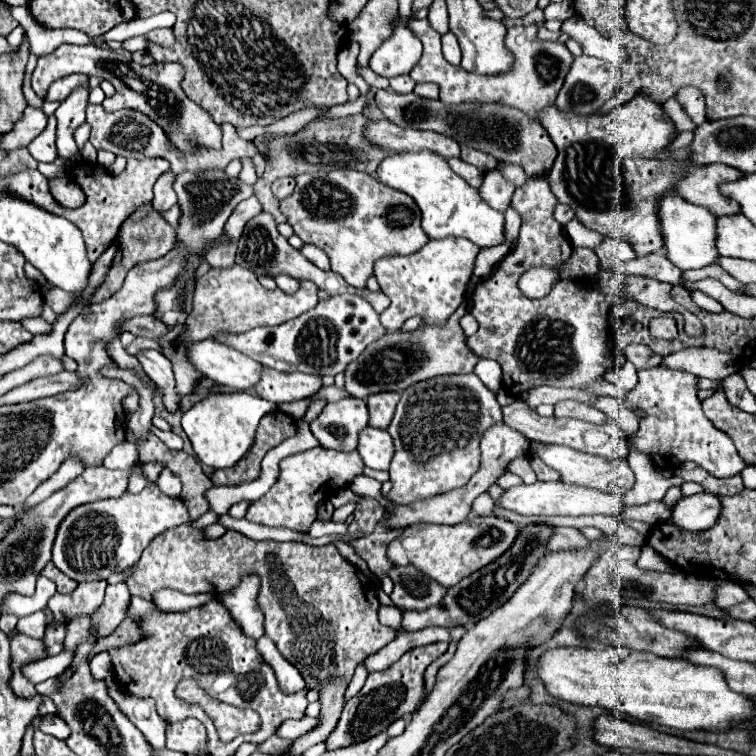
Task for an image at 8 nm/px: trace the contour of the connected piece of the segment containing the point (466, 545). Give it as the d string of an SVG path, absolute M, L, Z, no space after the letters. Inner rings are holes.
M468 516L456 526L416 524L402 530L402 534L390 542L388 556L393 565L416 566L428 578L452 588L462 578L500 558L512 546L512 540L516 540L516 532L520 532L516 524L498 516Z

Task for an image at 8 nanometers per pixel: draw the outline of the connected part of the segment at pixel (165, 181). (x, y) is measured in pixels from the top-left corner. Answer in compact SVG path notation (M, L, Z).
M170 170L164 176L160 176L160 180L156 180L154 184L154 200L152 206L158 212L166 212L168 208L172 208L176 204L176 194L172 190L172 184L176 180L176 174Z

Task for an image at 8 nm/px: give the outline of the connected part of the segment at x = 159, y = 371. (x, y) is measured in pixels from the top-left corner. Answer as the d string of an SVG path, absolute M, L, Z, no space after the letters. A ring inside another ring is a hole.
M144 350L136 356L144 368L144 372L150 376L150 380L162 390L162 404L168 412L178 412L182 404L182 396L176 392L176 380L172 372L170 360L160 350Z

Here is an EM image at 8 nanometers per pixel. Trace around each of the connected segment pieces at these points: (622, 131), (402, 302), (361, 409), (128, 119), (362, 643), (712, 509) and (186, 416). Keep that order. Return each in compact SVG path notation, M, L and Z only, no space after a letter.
M638 94L608 114L576 116L574 112L560 112L556 104L552 104L540 110L538 120L546 128L548 136L552 136L552 142L558 150L552 170L546 174L546 180L558 202L568 204L586 228L602 236L620 236L630 240L638 256L646 256L662 248L664 236L660 236L660 226L656 220L656 200L660 200L664 192L674 192L680 176L684 176L684 164L692 164L690 156L676 156L668 150L678 134L674 122L662 112L662 106L644 94Z
M464 238L430 240L422 250L410 256L384 256L374 264L374 276L382 292L390 298L390 306L380 314L382 326L392 332L412 318L422 316L426 324L444 324L462 304L468 282L474 272L474 260L480 248Z
M360 398L330 402L310 424L320 446L350 452L358 446L358 434L368 424L368 408Z
M88 104L86 108L86 122L92 126L90 142L94 148L110 150L114 154L120 154L124 158L136 158L136 156L160 156L166 158L172 164L172 170L176 174L182 174L184 170L206 170L206 168L226 168L228 162L234 158L252 158L256 154L256 148L252 142L244 142L234 126L229 123L222 124L224 148L222 150L212 150L212 148L196 148L196 152L180 152L174 144L170 144L166 132L154 124L148 116L136 112L136 110L118 110L114 114L108 114L102 106Z
M154 434L136 440L136 444L140 462L164 462L182 480L180 498L188 506L190 522L162 532L148 544L142 560L138 560L124 580L130 594L146 600L152 600L152 592L160 588L182 590L184 594L222 594L232 590L242 574L256 572L262 580L258 602L266 616L266 636L272 638L284 658L302 672L306 686L320 690L320 724L304 734L304 738L296 740L296 754L326 740L338 724L344 692L356 666L366 656L384 648L398 634L394 628L386 628L378 622L380 602L374 584L342 558L334 546L314 548L296 542L258 542L232 530L218 540L206 538L204 530L194 528L192 522L210 510L206 488L212 488L214 484L202 472L198 460L184 450L170 450Z
M702 492L696 496L686 496L682 498L674 508L672 508L672 522L680 530L690 530L690 532L700 532L708 530L718 514L720 514L720 500L718 496L710 492Z
M248 392L238 394L216 394L206 398L200 404L194 404L188 412L182 414L182 428L192 442L192 448L202 464L208 468L232 468L250 448L254 432L264 414L276 410L276 404L252 396Z

